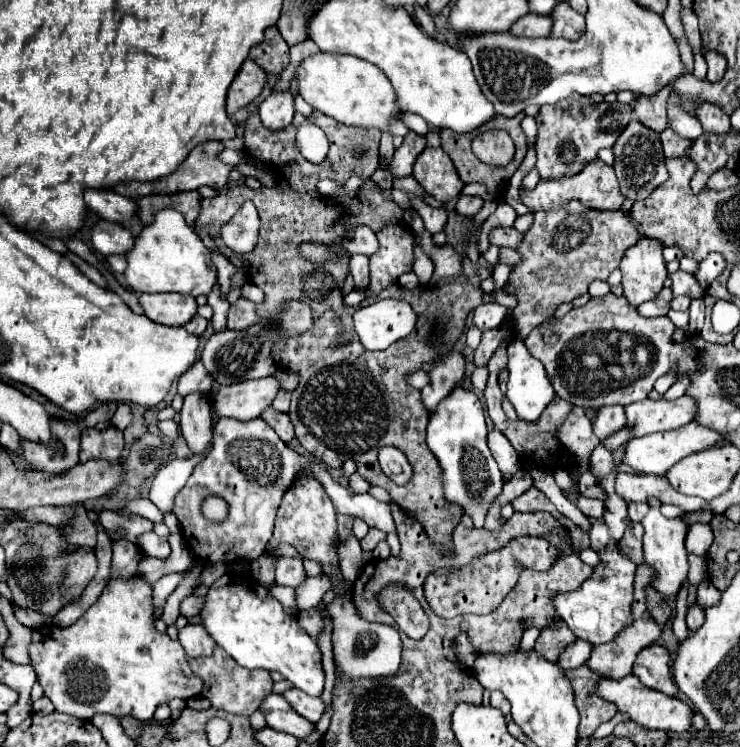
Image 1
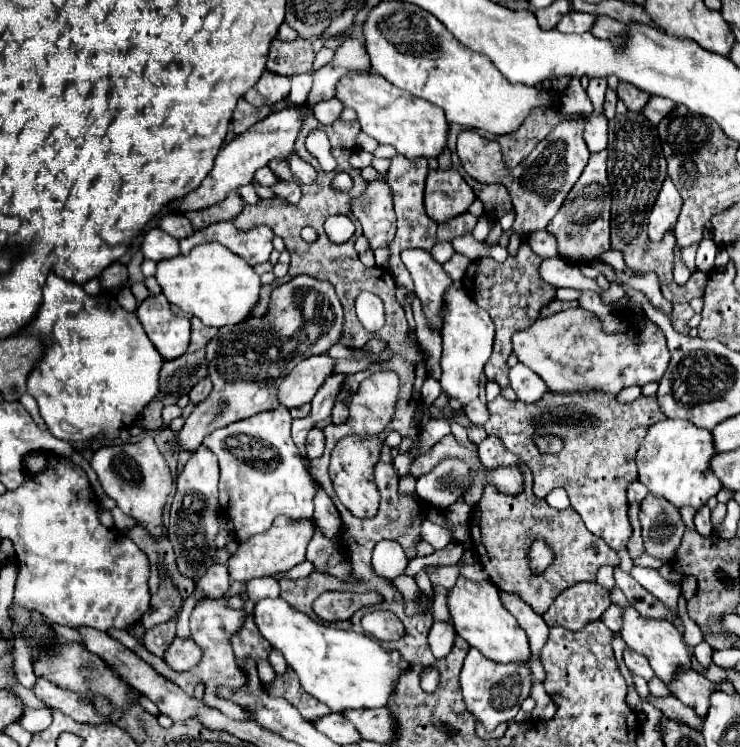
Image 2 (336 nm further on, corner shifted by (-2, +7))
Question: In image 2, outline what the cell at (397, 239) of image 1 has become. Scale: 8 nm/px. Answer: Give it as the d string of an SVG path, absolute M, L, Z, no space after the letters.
M394 156L390 170L388 170L388 184L394 192L394 208L396 208L396 216L398 216L398 232L394 236L394 240L390 242L390 274L394 276L396 284L406 286L408 290L414 290L412 286L412 278L406 272L402 260L400 260L400 252L406 248L422 248L422 250L430 250L434 246L436 240L436 228L438 224L432 222L426 212L424 212L424 180L428 176L428 162L426 158L418 158L418 160L406 160L404 156Z

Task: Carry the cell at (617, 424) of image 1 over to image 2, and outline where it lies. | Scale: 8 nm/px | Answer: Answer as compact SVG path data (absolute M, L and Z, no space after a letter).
M662 420L654 424L638 450L636 464L640 482L656 496L664 496L676 508L692 506L700 508L708 498L716 496L722 490L716 476L710 476L710 460L714 458L714 438L710 430L702 430L688 420Z

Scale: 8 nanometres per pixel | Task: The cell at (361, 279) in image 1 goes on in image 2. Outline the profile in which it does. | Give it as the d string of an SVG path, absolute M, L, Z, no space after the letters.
M386 178L368 182L366 192L350 204L350 210L362 222L364 236L370 240L372 250L390 244L396 232L396 214Z

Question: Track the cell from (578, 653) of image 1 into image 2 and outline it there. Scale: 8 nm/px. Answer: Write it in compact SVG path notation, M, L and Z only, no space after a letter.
M610 604L610 608L602 614L602 622L612 630L612 632L620 632L622 630L622 608L618 608L618 604Z

